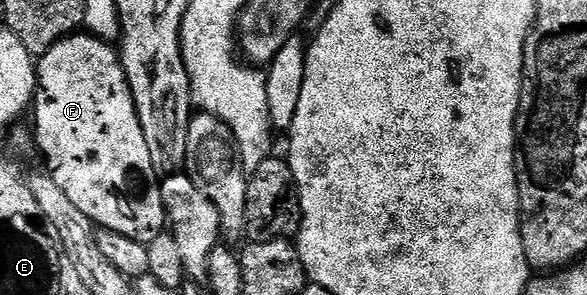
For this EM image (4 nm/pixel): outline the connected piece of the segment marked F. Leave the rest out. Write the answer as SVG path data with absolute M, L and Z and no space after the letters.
M81 35L65 37L36 61L37 90L31 105L35 148L45 155L45 168L56 185L83 214L87 214L87 218L93 220L98 229L123 234L147 246L167 228L161 181L151 164L150 151L143 138L139 114L118 49L98 36Z

